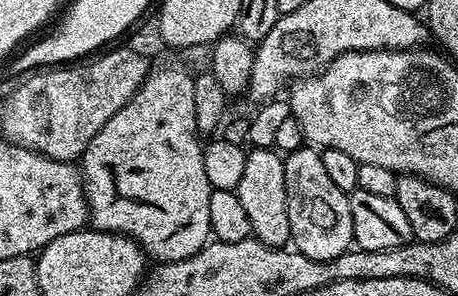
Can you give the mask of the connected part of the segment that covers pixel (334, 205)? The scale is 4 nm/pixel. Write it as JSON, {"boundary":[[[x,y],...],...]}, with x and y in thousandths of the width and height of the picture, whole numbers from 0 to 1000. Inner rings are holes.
{"boundary":[[[668,490],[620,527],[620,608],[627,628],[627,726],[635,764],[633,818],[681,878],[727,878],[764,845],[773,750],[760,649],[740,639],[716,595],[699,514]]]}

